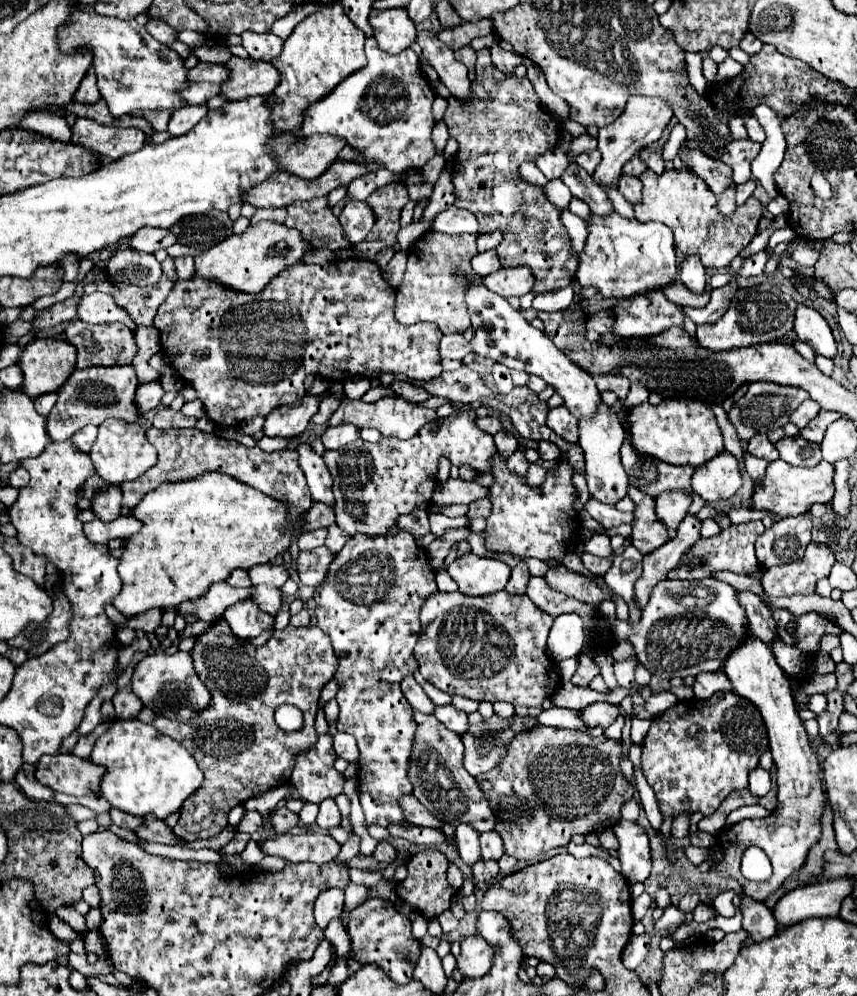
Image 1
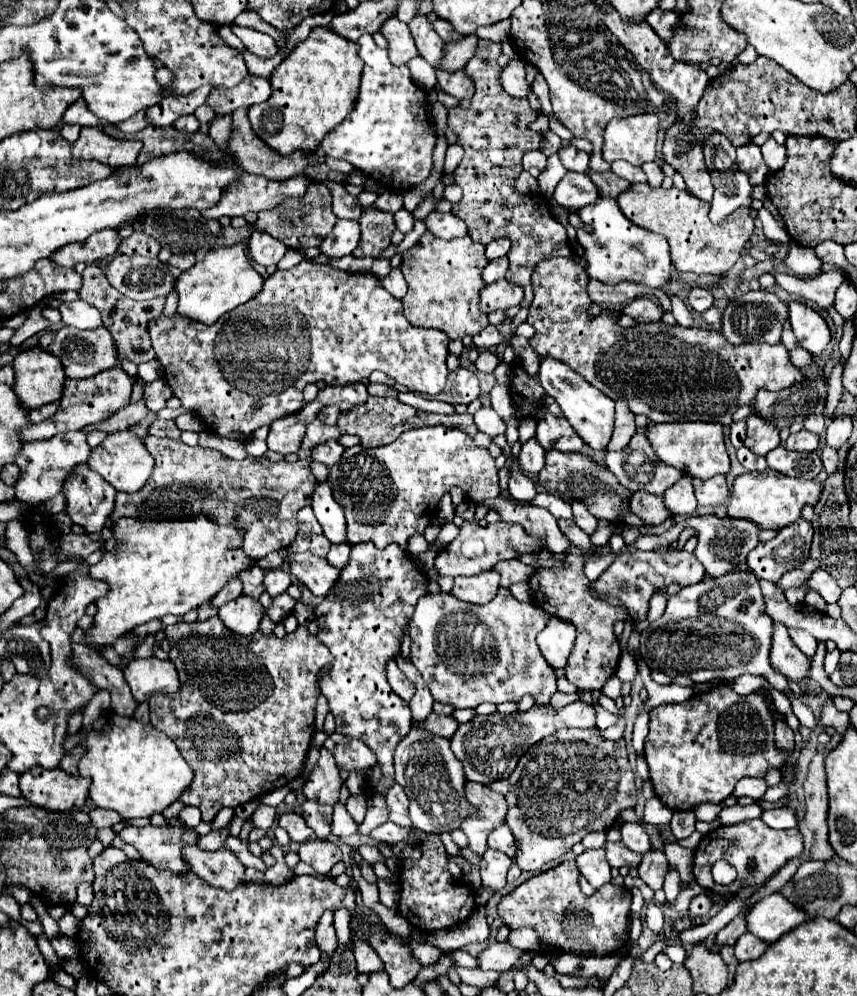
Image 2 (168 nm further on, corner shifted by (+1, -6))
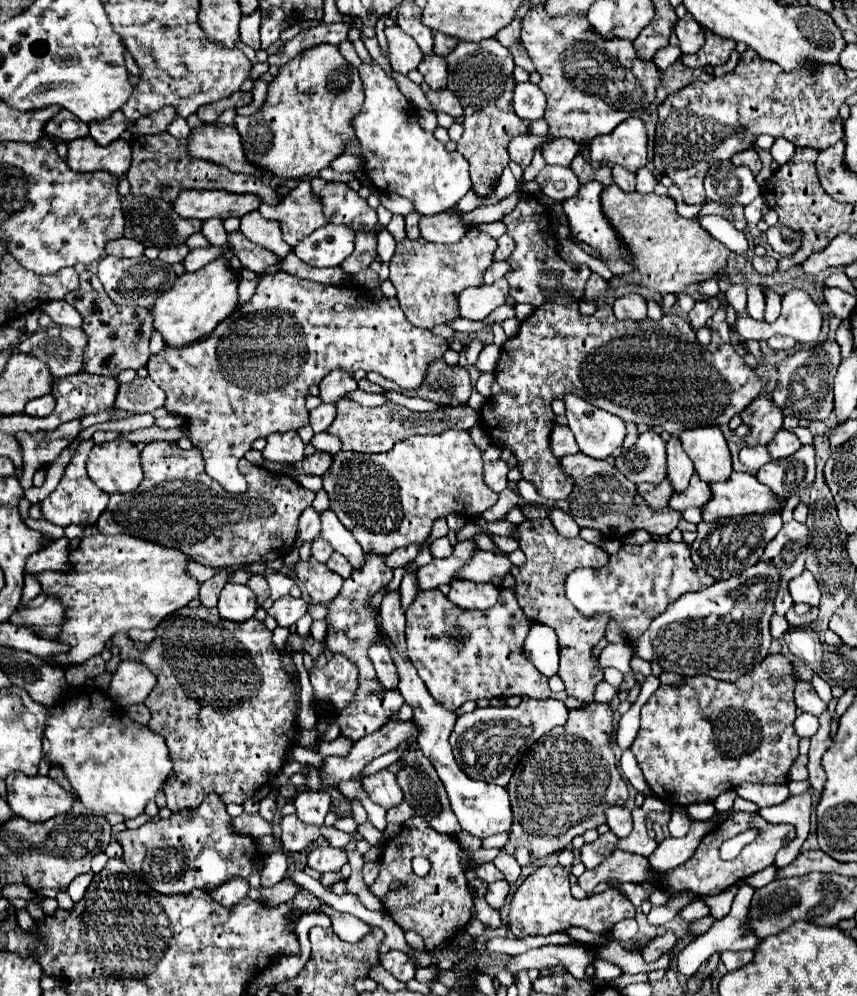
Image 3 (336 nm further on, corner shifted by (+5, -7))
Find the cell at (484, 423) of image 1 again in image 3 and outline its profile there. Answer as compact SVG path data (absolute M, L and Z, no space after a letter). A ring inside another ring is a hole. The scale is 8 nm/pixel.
M340 400L336 402L338 414L332 426L328 428L330 434L338 436L342 442L340 450L350 450L350 452L362 452L362 454L378 454L378 452L388 452L392 446L404 438L416 436L416 434L442 434L450 428L456 430L470 430L478 422L478 412L472 410L470 406L444 406L438 408L436 412L412 412L404 406L396 406L392 402L376 406L376 408L364 408L352 400Z

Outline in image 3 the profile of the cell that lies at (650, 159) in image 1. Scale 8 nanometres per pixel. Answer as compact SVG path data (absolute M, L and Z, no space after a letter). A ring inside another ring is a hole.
M642 168L640 172L636 172L636 192L640 192L640 194L650 194L656 184L658 184L658 182L656 182L654 174L652 174L648 168Z

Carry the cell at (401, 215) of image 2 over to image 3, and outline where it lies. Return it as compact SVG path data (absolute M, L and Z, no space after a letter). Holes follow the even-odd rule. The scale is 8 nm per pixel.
M392 216L390 224L386 228L394 236L396 242L402 242L406 238L406 232L404 232L404 216Z

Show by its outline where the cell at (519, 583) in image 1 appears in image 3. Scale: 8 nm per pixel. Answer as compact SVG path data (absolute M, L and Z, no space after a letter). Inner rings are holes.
M476 550L476 554L472 554L472 562L460 568L460 574L456 574L456 578L466 578L472 582L492 582L500 586L502 576L508 574L510 568L512 568L512 562L506 556Z

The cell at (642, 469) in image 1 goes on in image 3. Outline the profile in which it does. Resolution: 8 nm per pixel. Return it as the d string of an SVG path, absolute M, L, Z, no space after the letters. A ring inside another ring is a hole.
M654 430L640 434L636 446L616 458L616 468L634 484L662 482L666 478L666 442Z

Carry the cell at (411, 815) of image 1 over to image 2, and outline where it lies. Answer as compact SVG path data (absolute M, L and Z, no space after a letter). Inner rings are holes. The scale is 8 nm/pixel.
M392 785L386 793L386 805L388 805L388 815L392 823L398 823L400 827L412 829L412 821L408 817L408 797L400 785Z

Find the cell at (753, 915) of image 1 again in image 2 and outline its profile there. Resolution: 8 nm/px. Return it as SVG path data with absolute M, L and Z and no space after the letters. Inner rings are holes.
M746 933L736 941L734 951L738 961L750 961L750 959L758 959L766 951L766 947L768 943L760 941L758 937L752 937L752 933Z

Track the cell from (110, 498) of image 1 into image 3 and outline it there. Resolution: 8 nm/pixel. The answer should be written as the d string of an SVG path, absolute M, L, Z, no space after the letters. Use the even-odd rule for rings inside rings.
M92 438L82 440L78 444L78 448L76 448L76 452L74 452L74 456L70 460L70 464L64 470L64 476L62 476L58 488L46 500L40 502L40 510L42 510L44 520L48 520L48 522L52 522L56 526L62 526L62 528L66 528L70 524L92 526L92 524L96 524L96 520L104 512L104 508L108 504L108 494L104 494L100 488L96 488L94 482L86 474L86 458L88 458L88 452L90 452L92 446L94 446ZM88 490L96 490L96 498L94 498L94 492L88 492Z

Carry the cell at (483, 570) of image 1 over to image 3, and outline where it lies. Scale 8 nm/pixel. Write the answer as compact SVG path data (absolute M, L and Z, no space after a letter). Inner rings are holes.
M452 580L448 598L460 608L468 610L488 610L498 602L500 586L486 584L474 584L468 580Z

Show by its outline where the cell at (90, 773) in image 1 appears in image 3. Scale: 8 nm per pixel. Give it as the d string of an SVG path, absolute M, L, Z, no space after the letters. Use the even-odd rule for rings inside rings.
M12 772L6 778L6 786L6 800L12 812L30 822L46 822L56 814L66 814L74 802L72 794L48 776L30 778L22 772Z

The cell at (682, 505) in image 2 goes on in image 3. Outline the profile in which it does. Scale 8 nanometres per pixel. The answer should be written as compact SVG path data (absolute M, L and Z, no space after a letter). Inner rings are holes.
M670 436L668 440L668 478L676 492L682 492L688 486L690 476L694 474L692 460L684 454L678 436Z

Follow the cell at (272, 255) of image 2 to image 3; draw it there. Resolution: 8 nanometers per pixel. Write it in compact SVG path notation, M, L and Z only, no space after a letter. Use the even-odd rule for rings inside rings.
M240 230L228 234L228 244L244 270L264 274L268 272L268 268L280 264L280 258L276 258L276 254L272 254L270 250L264 250L262 246L256 246L254 242L248 242Z

